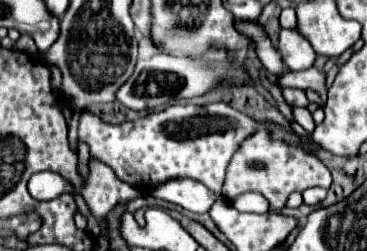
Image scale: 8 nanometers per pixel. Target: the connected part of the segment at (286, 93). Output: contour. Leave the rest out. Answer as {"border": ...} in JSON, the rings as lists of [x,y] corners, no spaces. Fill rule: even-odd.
{"border":[[[283,88],[283,98],[289,106],[307,106],[307,98],[305,92],[299,88]]]}

